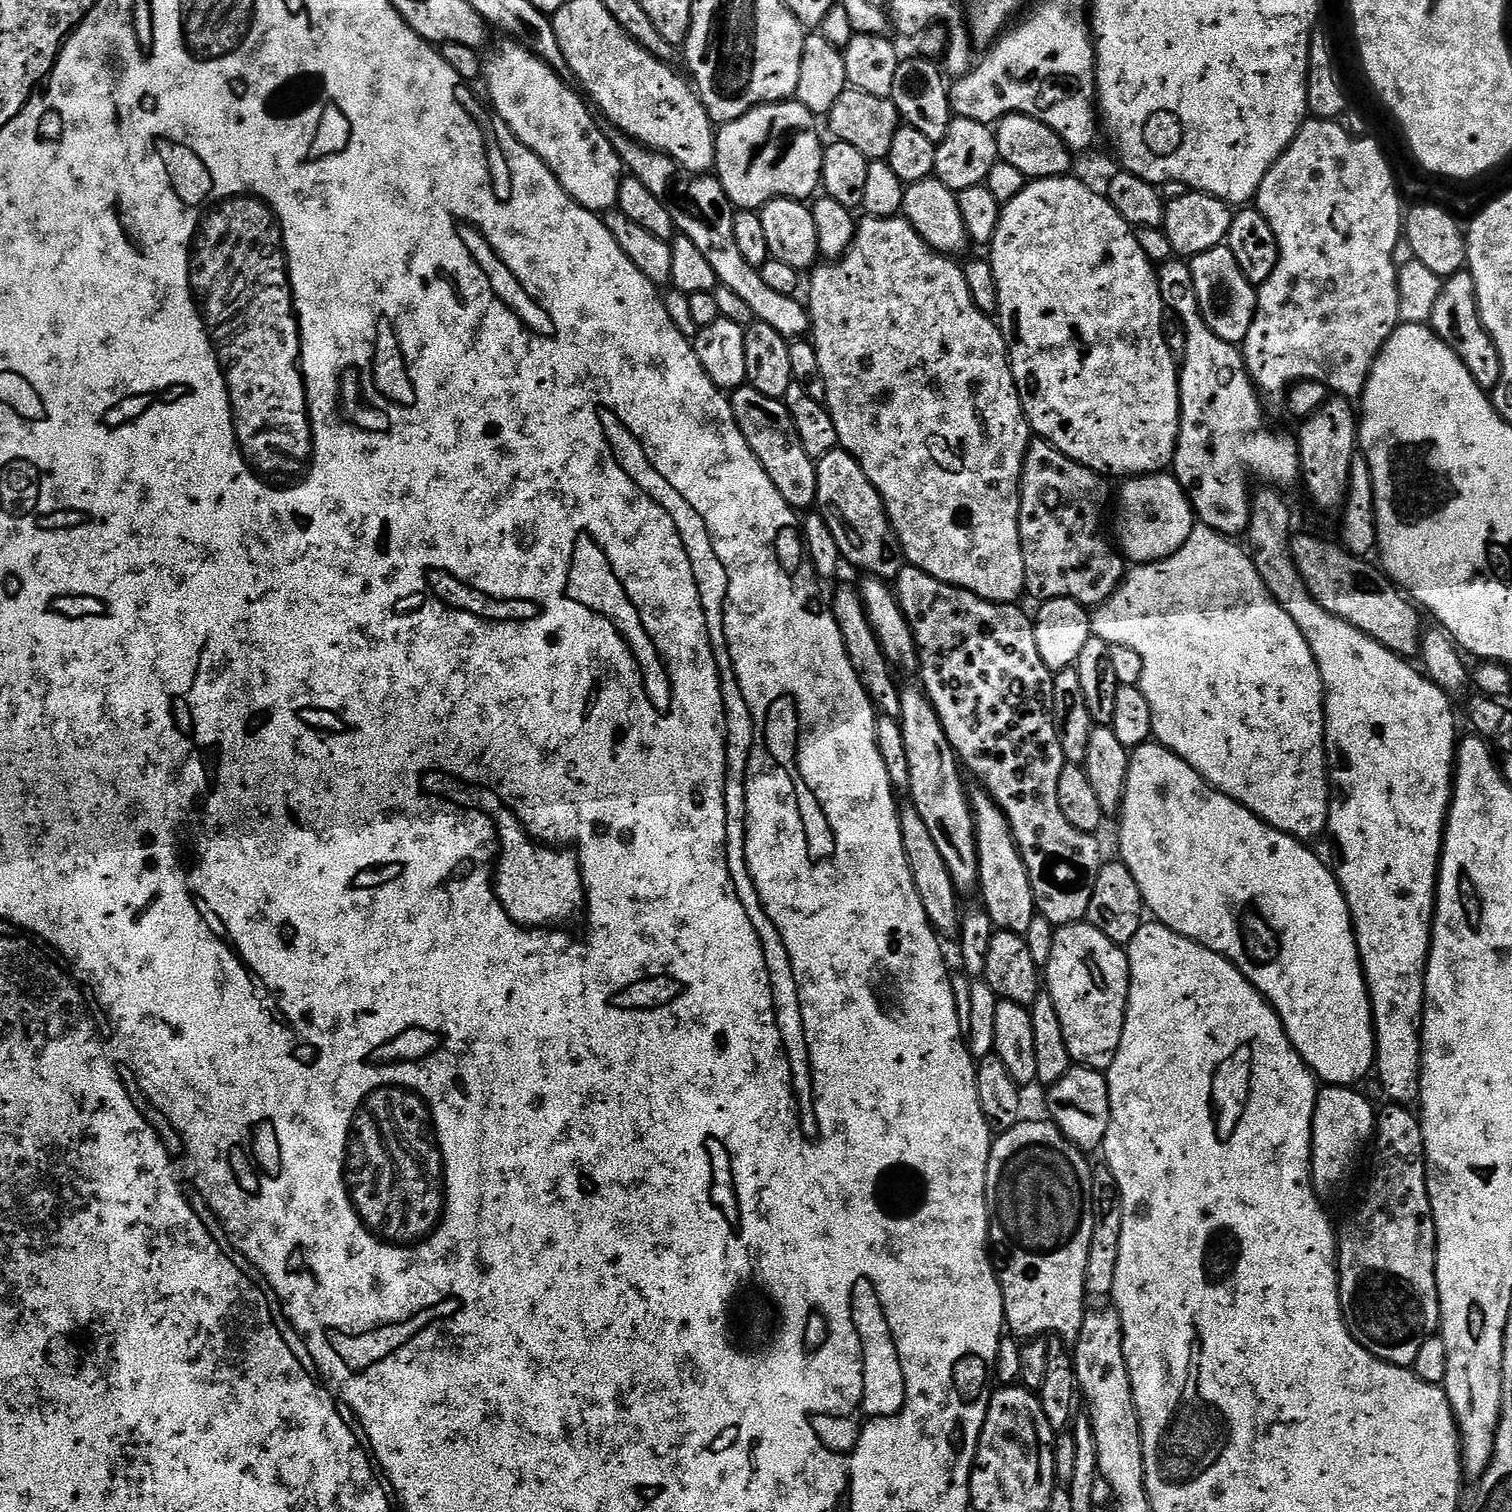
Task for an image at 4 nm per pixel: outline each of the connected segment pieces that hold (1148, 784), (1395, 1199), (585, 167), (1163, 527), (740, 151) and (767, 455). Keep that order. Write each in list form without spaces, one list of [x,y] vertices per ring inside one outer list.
[[[1159,742],[1141,744],[1131,753],[1128,761],[1128,777],[1124,801],[1118,813],[1120,819],[1120,856],[1119,859],[1134,874],[1134,882],[1138,882],[1138,890],[1144,899],[1144,907],[1152,912],[1159,923],[1170,930],[1190,938],[1203,948],[1209,948],[1228,959],[1271,1004],[1278,1014],[1294,1050],[1304,1061],[1317,1081],[1328,1086],[1356,1086],[1364,1075],[1373,1071],[1376,1063],[1376,1030],[1372,1027],[1372,1000],[1368,996],[1368,983],[1364,977],[1364,967],[1360,961],[1360,951],[1356,945],[1356,930],[1352,926],[1352,912],[1340,889],[1340,881],[1331,867],[1327,868],[1305,841],[1271,828],[1251,812],[1246,810],[1237,800],[1226,794],[1217,792],[1211,784],[1206,784],[1200,775]]]
[[[1388,1106],[1385,1112],[1379,1113],[1376,1122],[1376,1134],[1374,1137],[1374,1149],[1376,1148],[1376,1165],[1372,1168],[1372,1181],[1368,1184],[1368,1193],[1364,1196],[1364,1201],[1360,1204],[1360,1209],[1352,1216],[1352,1221],[1345,1226],[1344,1229],[1339,1229],[1338,1232],[1338,1271],[1340,1273],[1340,1309],[1344,1312],[1344,1321],[1350,1330],[1350,1334],[1357,1342],[1359,1342],[1366,1350],[1370,1350],[1370,1354],[1374,1354],[1380,1360],[1384,1360],[1388,1364],[1396,1364],[1400,1368],[1406,1368],[1415,1365],[1418,1358],[1418,1350],[1422,1350],[1422,1342],[1426,1342],[1431,1336],[1437,1335],[1440,1327],[1440,1299],[1438,1298],[1438,1282],[1436,1281],[1436,1223],[1432,1217],[1432,1207],[1430,1206],[1430,1198],[1428,1197],[1428,1187],[1426,1186],[1426,1172],[1424,1170],[1424,1135],[1420,1129],[1420,1122],[1415,1111],[1409,1110],[1404,1106]]]
[[[511,38],[501,41],[492,53],[489,56],[485,55],[482,60],[482,84],[488,87],[487,103],[491,111],[498,117],[499,123],[508,127],[518,138],[518,142],[522,142],[522,146],[526,146],[531,152],[538,154],[538,158],[542,158],[544,165],[552,171],[554,178],[558,178],[570,199],[575,200],[581,208],[589,208],[597,214],[613,211],[616,208],[620,181],[626,169],[620,163],[620,156],[614,150],[614,146],[609,142],[607,131],[596,125],[597,117],[593,109],[575,87],[568,88],[572,87],[569,81],[562,79],[550,65],[539,60],[533,52],[526,50]]]
[[[1167,471],[1153,472],[1151,476],[1133,476],[1121,484],[1124,485],[1120,488],[1120,497],[1114,500],[1119,551],[1136,566],[1156,564],[1170,558],[1188,541],[1198,524],[1183,486]]]
[[[791,99],[778,104],[759,104],[737,120],[719,125],[716,132],[714,175],[728,195],[728,203],[740,210],[759,210],[771,200],[804,202],[815,197],[821,187],[820,175],[825,150],[825,145],[820,144],[820,132],[816,129],[816,124],[817,117],[813,116],[810,110],[806,110],[806,106]]]
[[[751,386],[737,388],[731,393],[734,418],[762,470],[774,482],[778,494],[782,494],[784,503],[797,510],[811,509],[816,502],[818,478],[816,477],[816,461],[806,454],[802,446],[802,438],[798,438],[798,430],[788,413],[788,407],[783,399],[775,400],[759,393]]]

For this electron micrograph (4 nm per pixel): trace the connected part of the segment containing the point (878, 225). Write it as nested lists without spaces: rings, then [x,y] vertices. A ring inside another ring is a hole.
[[[900,214],[865,215],[863,219],[857,223],[852,245],[844,255],[839,260],[817,263],[811,269],[812,277],[806,280],[810,340],[816,346],[820,378],[824,382],[824,400],[832,416],[834,430],[838,430],[839,447],[860,463],[866,478],[870,478],[883,498],[888,521],[904,549],[905,561],[911,567],[920,568],[947,584],[970,590],[983,600],[995,604],[1016,604],[1019,596],[1025,595],[1026,562],[1022,558],[1020,541],[1020,475],[1024,469],[1024,455],[1028,453],[1030,425],[1016,389],[1016,379],[1012,376],[1004,335],[1000,332],[999,323],[989,313],[974,306],[963,267],[953,257],[934,251],[916,233],[908,219]]]

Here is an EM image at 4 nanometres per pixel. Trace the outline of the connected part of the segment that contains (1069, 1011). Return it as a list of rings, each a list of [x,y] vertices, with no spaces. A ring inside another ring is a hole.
[[[1087,922],[1065,924],[1056,928],[1054,950],[1050,950],[1050,962],[1046,969],[1046,994],[1058,1010],[1058,1022],[1062,1022],[1066,1050],[1070,1054],[1073,1065],[1107,1073],[1114,1062],[1114,1054],[1118,1054],[1118,1046],[1122,1042],[1129,990],[1128,954],[1121,945],[1110,942],[1110,938],[1102,934],[1102,930]]]

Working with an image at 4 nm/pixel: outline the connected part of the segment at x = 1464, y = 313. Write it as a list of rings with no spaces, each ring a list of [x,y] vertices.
[[[1456,272],[1444,280],[1442,290],[1438,294],[1438,302],[1434,302],[1430,327],[1440,341],[1450,346],[1450,350],[1454,350],[1458,358],[1462,358],[1466,370],[1470,370],[1474,382],[1478,382],[1480,388],[1491,390],[1498,386],[1502,362],[1490,334],[1480,321],[1474,278],[1469,272]]]

